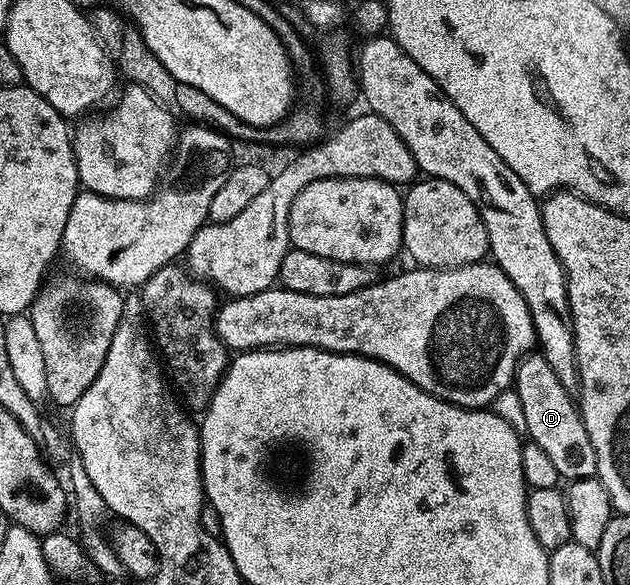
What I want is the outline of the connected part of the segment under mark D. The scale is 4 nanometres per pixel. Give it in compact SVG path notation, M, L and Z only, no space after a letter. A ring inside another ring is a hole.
M530 352L522 358L513 377L512 389L519 394L520 403L523 404L524 419L527 420L525 434L528 441L543 448L544 454L555 463L555 472L559 472L562 479L569 482L594 477L597 472L597 457L591 444L591 436L587 436L587 428L581 419L578 403L571 391L563 388L563 384L559 384L559 376L555 376L551 364L547 364L547 360L540 352Z

